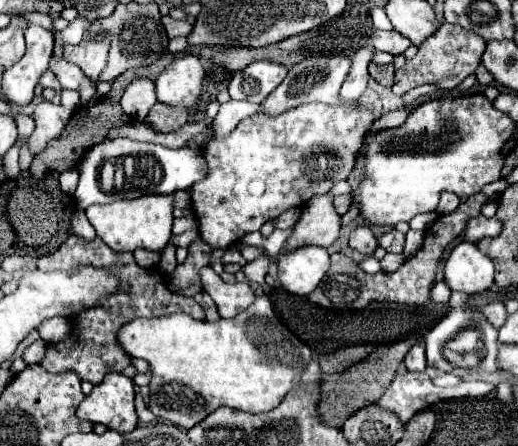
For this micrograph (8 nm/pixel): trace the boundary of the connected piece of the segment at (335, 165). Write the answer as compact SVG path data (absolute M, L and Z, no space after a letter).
M309 103L289 109L277 117L247 117L225 139L213 139L203 153L209 173L203 181L195 183L191 191L193 211L199 221L199 233L203 233L203 241L213 249L227 249L245 233L259 231L267 221L277 219L287 209L301 207L315 195L325 195L337 181L347 179L353 171L357 153L371 123L373 113L367 107L331 107L323 103Z

